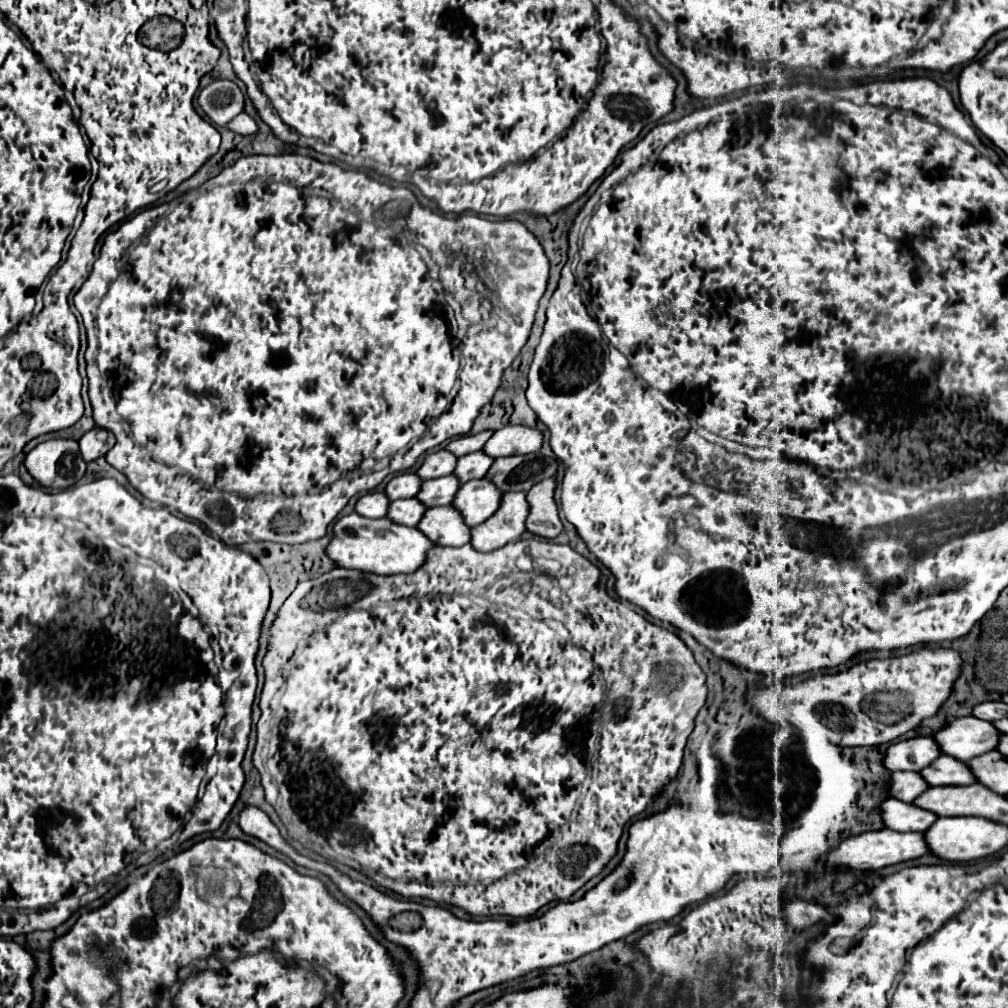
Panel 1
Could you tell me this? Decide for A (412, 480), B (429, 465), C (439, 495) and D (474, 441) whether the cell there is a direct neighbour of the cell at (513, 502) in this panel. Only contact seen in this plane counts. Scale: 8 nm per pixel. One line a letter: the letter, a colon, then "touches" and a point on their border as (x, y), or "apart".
A: apart
B: apart
C: apart
D: apart

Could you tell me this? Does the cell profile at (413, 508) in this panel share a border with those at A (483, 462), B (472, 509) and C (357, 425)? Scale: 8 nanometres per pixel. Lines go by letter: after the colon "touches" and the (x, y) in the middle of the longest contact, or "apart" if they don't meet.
A: apart
B: apart
C: apart

